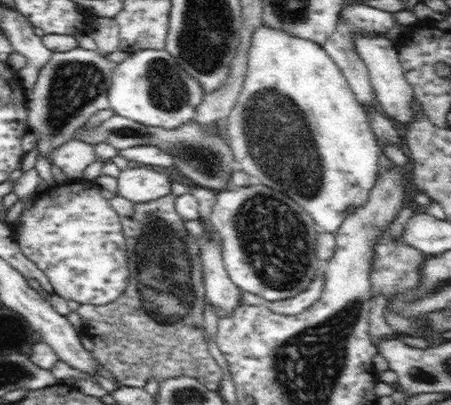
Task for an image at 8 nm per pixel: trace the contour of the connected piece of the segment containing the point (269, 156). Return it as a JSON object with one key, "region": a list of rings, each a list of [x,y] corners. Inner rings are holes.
{"region":[[[262,22],[252,31],[245,70],[246,74],[244,74],[244,82],[242,82],[242,90],[238,94],[237,102],[230,110],[230,114],[221,121],[226,129],[227,141],[233,151],[237,168],[249,174],[254,182],[260,182],[268,188],[281,192],[286,202],[295,201],[305,212],[308,212],[311,218],[314,218],[318,232],[333,233],[348,215],[362,210],[367,198],[374,192],[374,184],[378,178],[376,172],[378,172],[379,150],[368,115],[356,101],[340,67],[330,58],[323,45],[296,35],[290,35],[288,31],[280,30],[280,27],[270,27],[268,23]]]}

